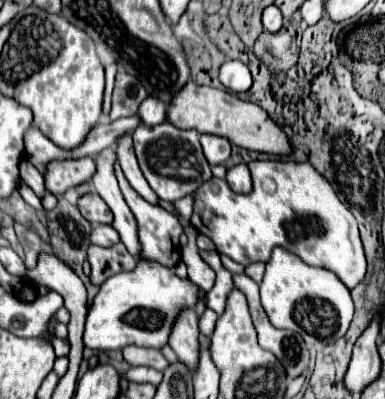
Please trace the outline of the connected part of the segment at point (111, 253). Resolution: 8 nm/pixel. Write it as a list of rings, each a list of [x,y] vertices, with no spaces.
[[[119,242],[111,248],[99,248],[99,246],[89,246],[87,250],[87,260],[91,264],[91,284],[101,286],[109,276],[117,272],[129,272],[137,266],[137,260],[127,254],[127,248]]]

